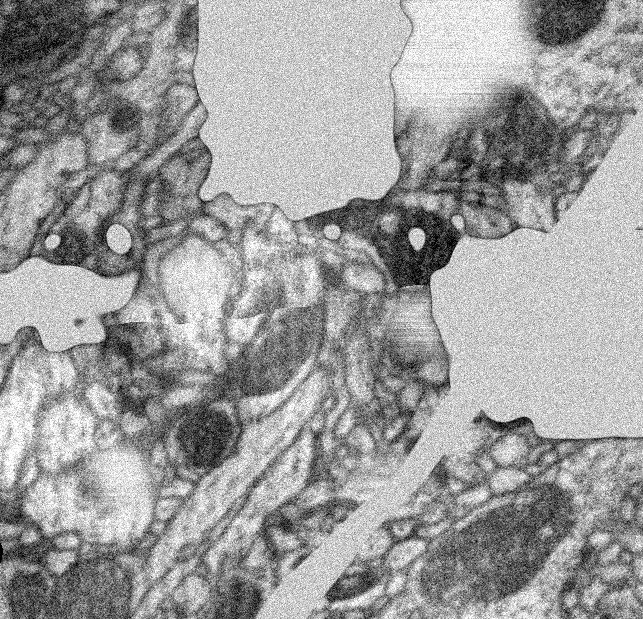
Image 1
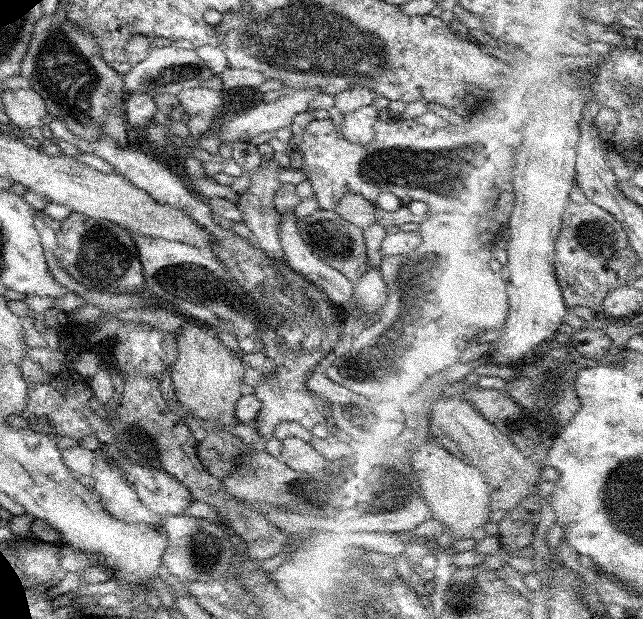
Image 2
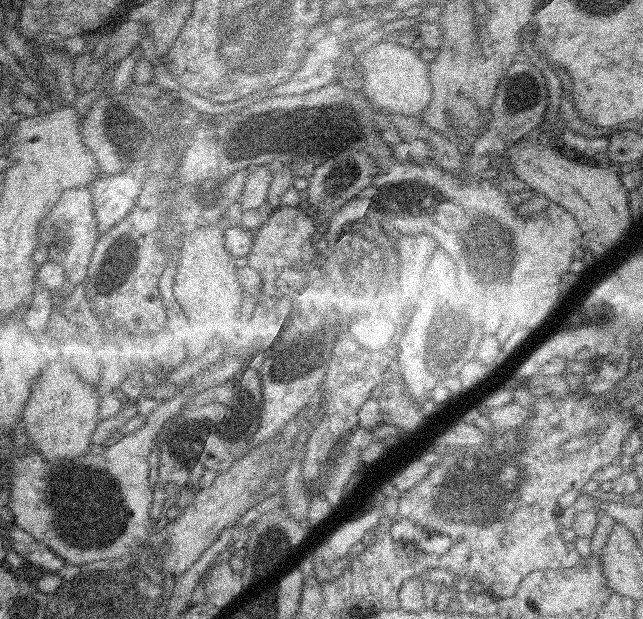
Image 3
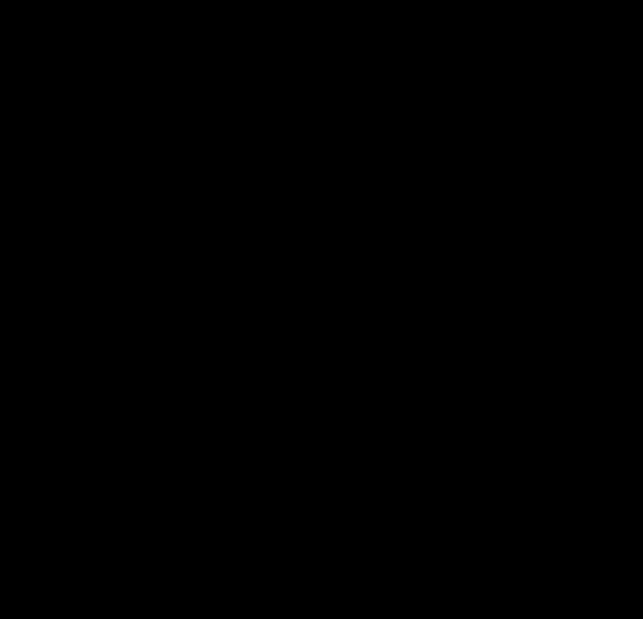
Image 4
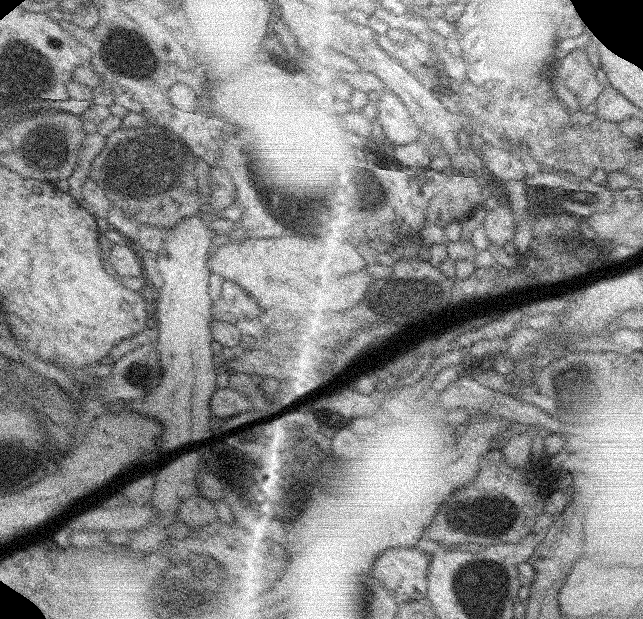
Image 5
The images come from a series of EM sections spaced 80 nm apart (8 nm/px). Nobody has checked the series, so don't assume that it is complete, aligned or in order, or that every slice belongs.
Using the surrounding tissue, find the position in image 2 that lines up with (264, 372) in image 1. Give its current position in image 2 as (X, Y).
(185, 284)

